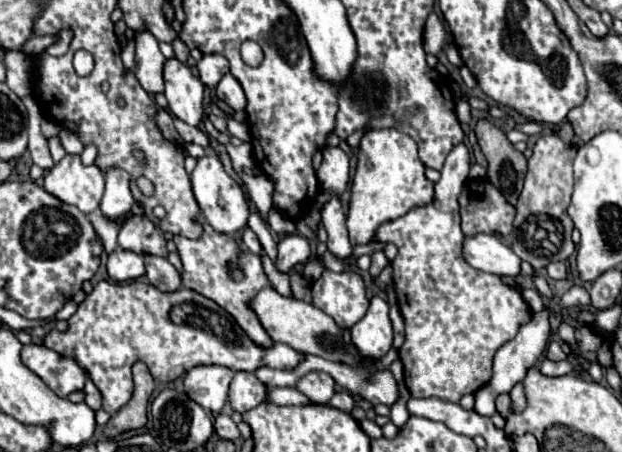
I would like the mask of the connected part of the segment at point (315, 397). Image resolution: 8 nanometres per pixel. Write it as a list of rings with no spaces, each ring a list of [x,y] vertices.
[[[303,377],[297,381],[295,387],[303,395],[307,395],[311,399],[311,403],[327,403],[335,393],[333,379],[307,379],[307,377]]]

